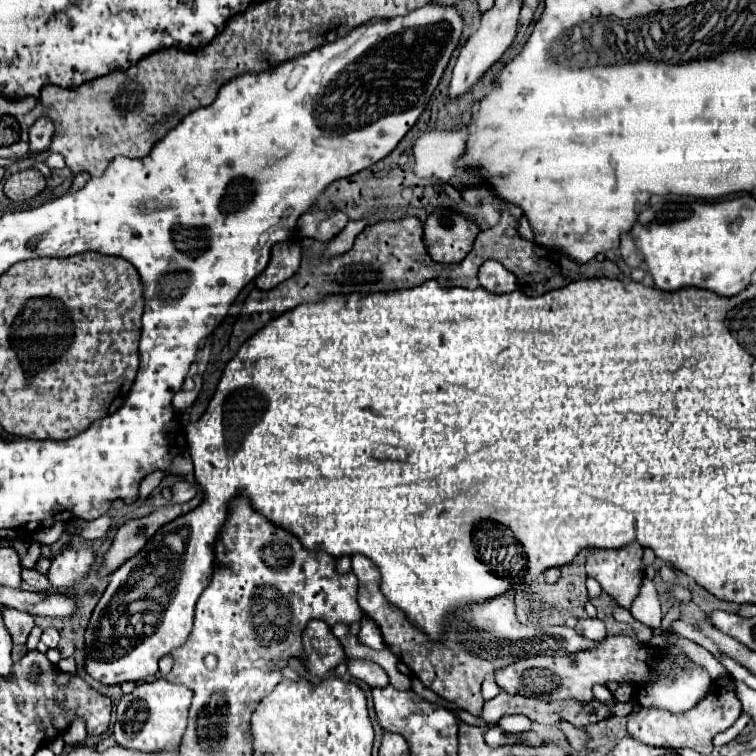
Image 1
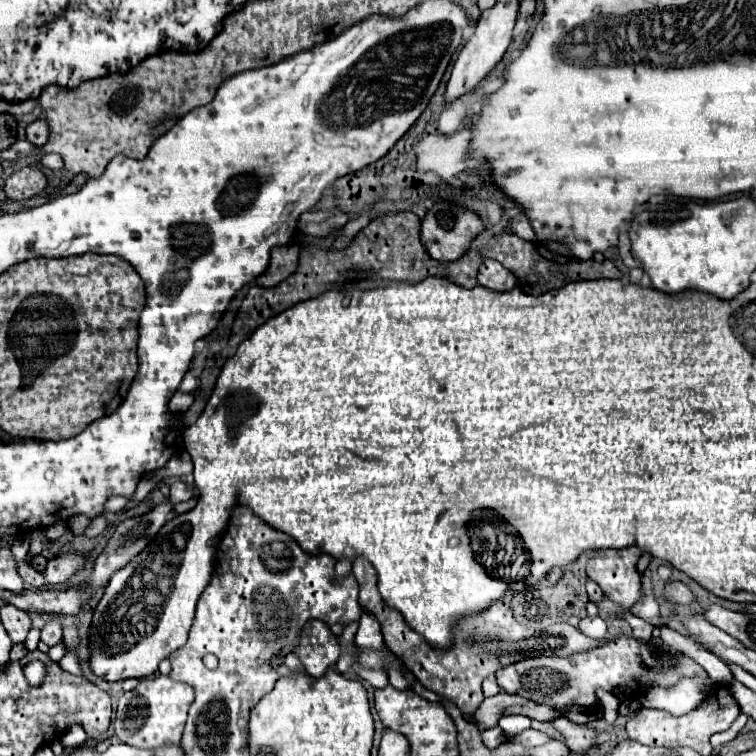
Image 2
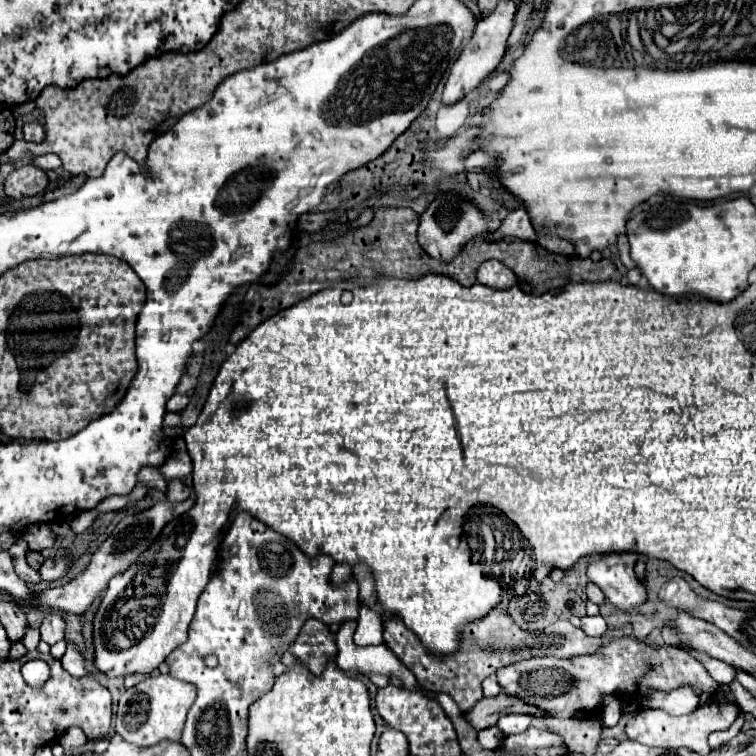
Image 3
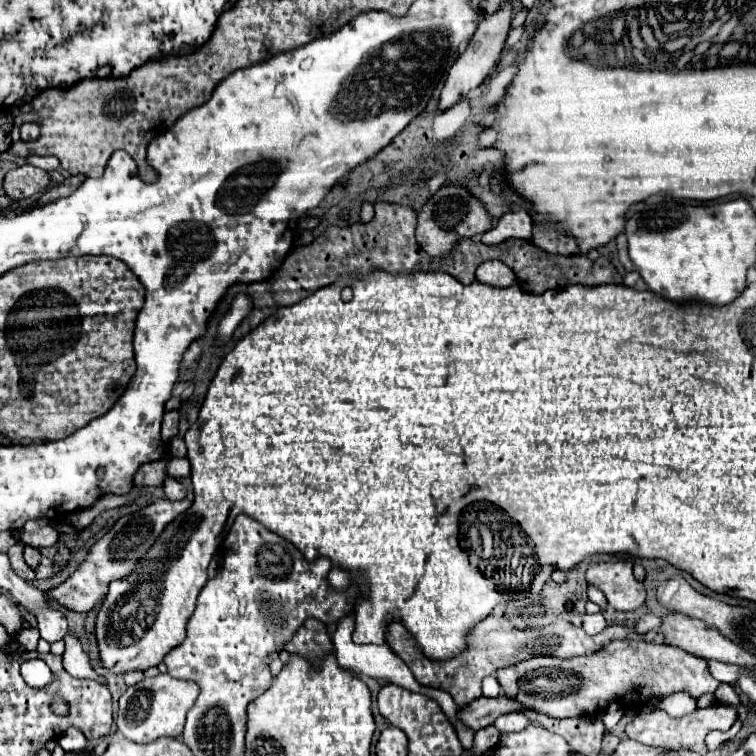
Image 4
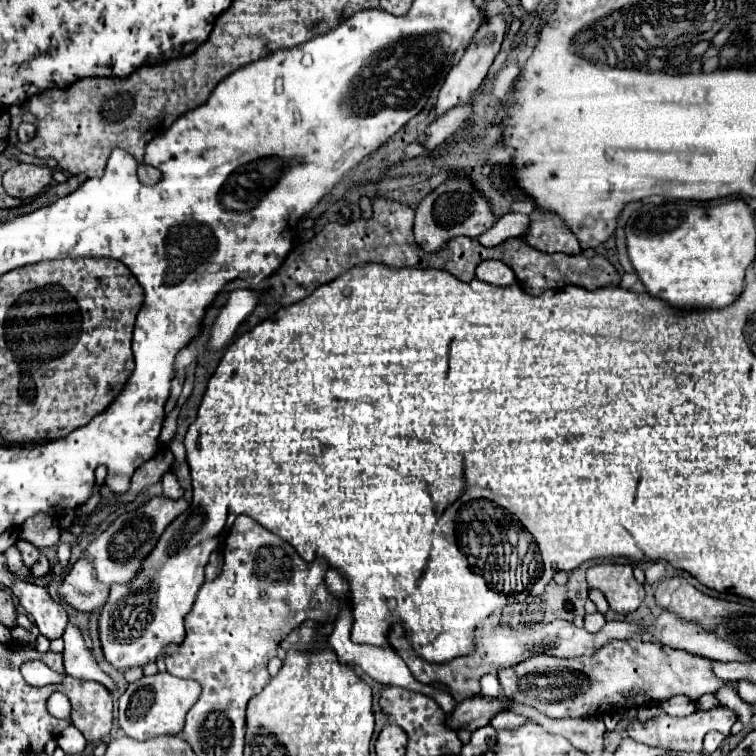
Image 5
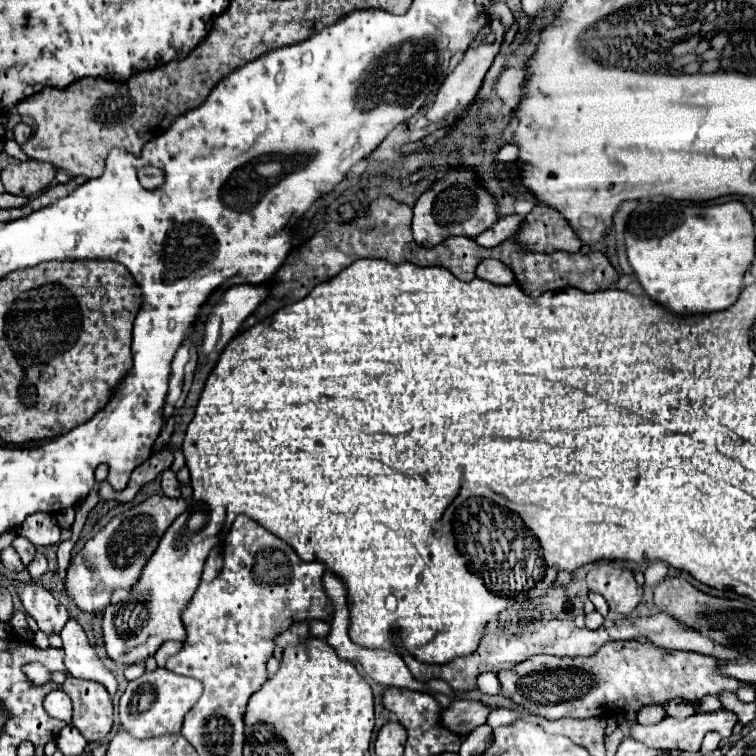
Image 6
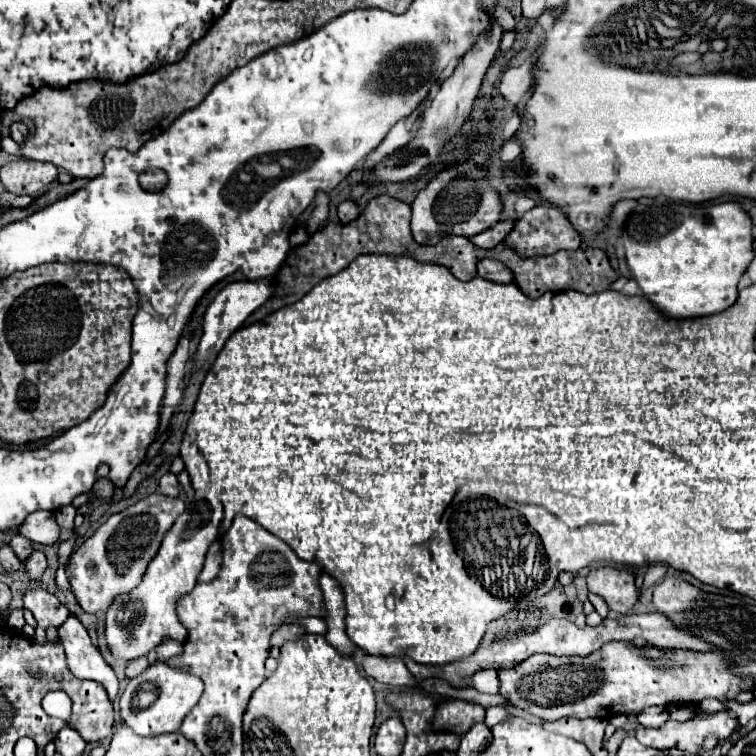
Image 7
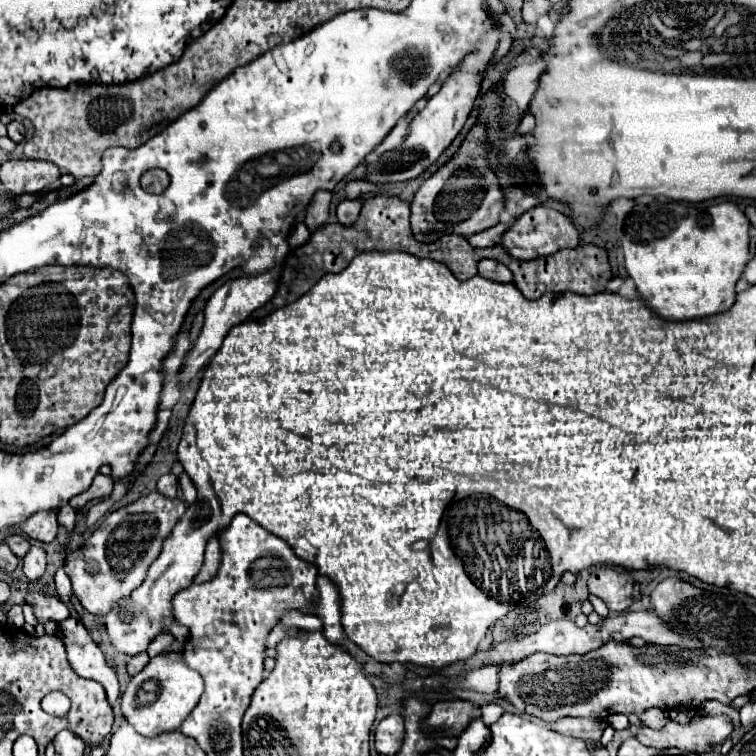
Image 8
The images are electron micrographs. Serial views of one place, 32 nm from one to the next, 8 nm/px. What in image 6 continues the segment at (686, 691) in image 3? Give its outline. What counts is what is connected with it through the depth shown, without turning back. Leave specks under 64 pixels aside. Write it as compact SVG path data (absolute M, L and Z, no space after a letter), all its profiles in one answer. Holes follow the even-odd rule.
M672 700L672 704L664 704L666 714L678 720L684 720L686 716L692 716L696 712L694 704L684 704L684 700Z

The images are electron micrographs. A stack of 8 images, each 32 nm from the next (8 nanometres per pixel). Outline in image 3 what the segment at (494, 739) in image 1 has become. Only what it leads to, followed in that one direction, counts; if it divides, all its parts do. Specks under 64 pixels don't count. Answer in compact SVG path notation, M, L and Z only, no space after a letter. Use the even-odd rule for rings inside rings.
M480 730L478 732L478 744L482 748L496 748L502 740L502 734L500 730Z

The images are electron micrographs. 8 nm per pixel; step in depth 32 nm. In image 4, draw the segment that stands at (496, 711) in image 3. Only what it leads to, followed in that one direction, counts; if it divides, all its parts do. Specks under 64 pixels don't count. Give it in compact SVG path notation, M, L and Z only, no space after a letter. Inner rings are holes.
M498 696L498 698L476 698L476 706L468 704L458 710L458 718L462 718L464 724L472 726L472 730L480 730L484 726L490 726L500 714L514 712L522 708L516 700Z

